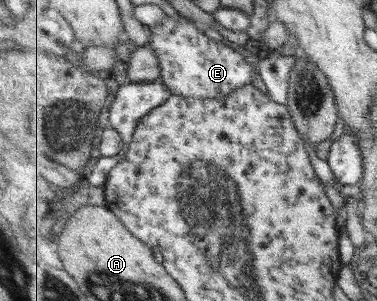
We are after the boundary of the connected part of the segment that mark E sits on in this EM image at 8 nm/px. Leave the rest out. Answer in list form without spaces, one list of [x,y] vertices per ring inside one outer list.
[[[182,16],[165,19],[152,27],[152,38],[147,45],[161,62],[161,80],[173,94],[186,98],[201,98],[212,101],[213,98],[224,98],[231,92],[240,90],[254,82],[256,66],[244,58],[245,48],[234,50],[232,46],[212,40],[200,30],[197,22]]]

